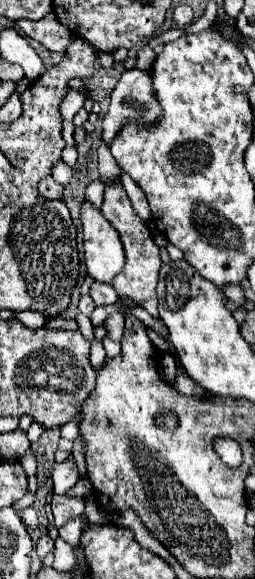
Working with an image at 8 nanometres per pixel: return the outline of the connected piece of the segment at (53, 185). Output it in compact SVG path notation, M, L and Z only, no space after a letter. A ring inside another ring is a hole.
M45 176L45 178L39 182L39 194L41 194L43 198L49 198L49 200L53 200L53 198L63 198L63 186L57 184L57 182L53 180L53 176Z

